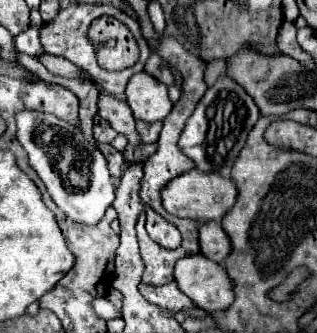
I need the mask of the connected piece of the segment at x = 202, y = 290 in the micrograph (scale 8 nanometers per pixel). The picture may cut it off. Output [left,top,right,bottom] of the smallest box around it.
[174,254,232,310]

